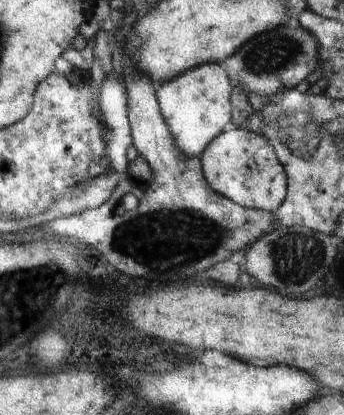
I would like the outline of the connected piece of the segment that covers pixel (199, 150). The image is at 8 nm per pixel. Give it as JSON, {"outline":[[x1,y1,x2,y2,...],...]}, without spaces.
{"outline":[[220,62,199,65,159,86,160,105,163,108,162,113,166,117,166,123,175,132,176,139,180,143,180,149,186,155,189,157,201,157,219,135,222,135,233,126,234,107,232,94,234,90,235,87,232,83,231,75,226,73,226,65]]}

